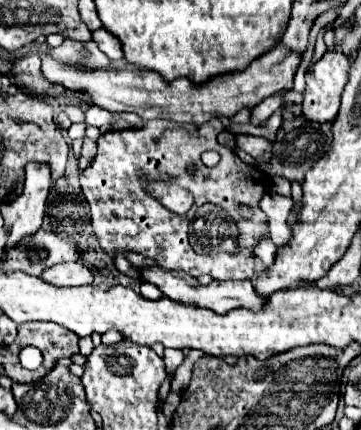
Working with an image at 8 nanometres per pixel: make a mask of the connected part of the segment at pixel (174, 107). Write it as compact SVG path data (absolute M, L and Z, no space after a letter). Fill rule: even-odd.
M277 44L267 54L253 60L245 70L221 74L203 86L193 86L187 78L177 78L175 82L163 82L163 78L157 72L151 70L117 70L117 68L85 68L75 64L65 64L57 58L51 58L49 54L41 54L41 74L51 82L59 84L65 90L89 94L91 104L105 108L109 112L133 112L141 116L143 120L151 118L165 118L173 120L177 124L203 124L211 118L219 116L235 116L239 110L247 108L253 110L261 100L289 92L293 88L295 72L303 60L303 52L289 50L289 46Z

